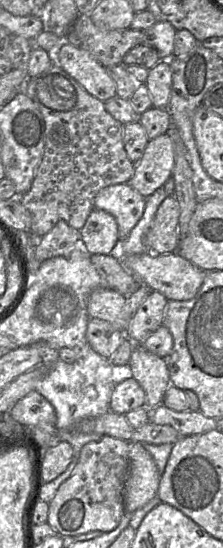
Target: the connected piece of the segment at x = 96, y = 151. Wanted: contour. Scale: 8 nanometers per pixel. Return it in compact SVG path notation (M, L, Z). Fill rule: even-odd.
M52 64L44 72L29 77L20 92L37 105L45 122L45 146L41 163L30 190L19 196L31 216L30 232L34 238L41 238L59 221L81 230L94 209L94 198L98 192L107 186L129 183L133 176L135 164L128 158L123 143L124 125L107 112L104 102L89 94L59 64Z

